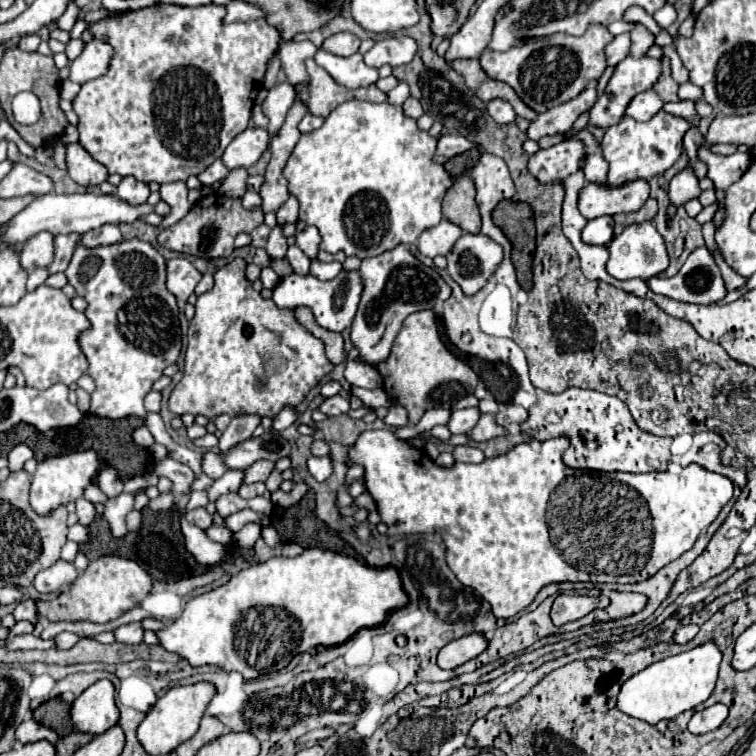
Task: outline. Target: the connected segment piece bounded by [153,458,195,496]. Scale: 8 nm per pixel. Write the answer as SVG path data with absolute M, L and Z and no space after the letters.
M163 458L161 462L157 462L153 472L157 476L167 476L173 482L173 488L171 488L173 496L179 496L179 494L187 492L191 488L191 482L195 480L193 470L185 464L181 464L181 462L173 460L173 458Z

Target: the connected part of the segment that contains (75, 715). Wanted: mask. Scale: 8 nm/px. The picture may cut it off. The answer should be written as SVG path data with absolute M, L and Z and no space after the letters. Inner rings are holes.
M97 680L71 704L71 722L79 732L101 734L115 726L117 720L115 686L109 680Z

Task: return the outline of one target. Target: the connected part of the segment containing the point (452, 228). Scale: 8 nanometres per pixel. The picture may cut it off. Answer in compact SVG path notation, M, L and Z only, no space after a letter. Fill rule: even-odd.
M441 220L437 226L427 228L421 236L419 236L419 252L423 256L435 258L435 256L447 256L453 248L453 244L461 238L463 230L447 220Z

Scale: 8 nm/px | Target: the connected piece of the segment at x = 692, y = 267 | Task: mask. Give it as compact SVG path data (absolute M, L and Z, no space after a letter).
M697 248L681 266L679 274L671 278L653 276L647 284L655 294L691 304L715 304L727 294L721 272L707 248Z

